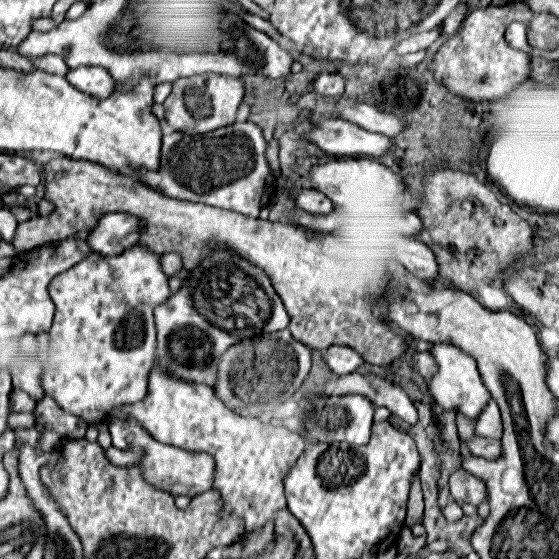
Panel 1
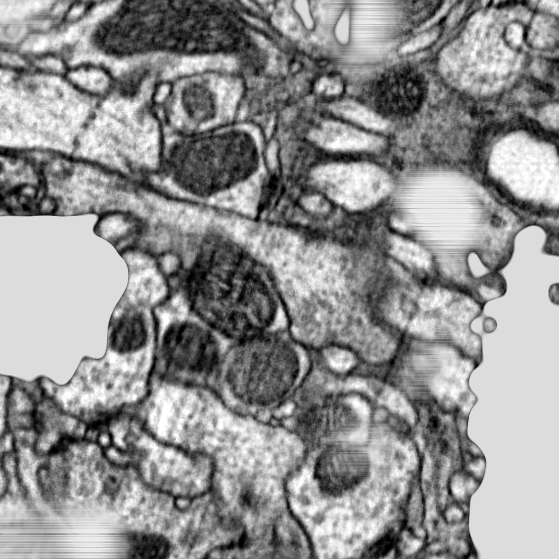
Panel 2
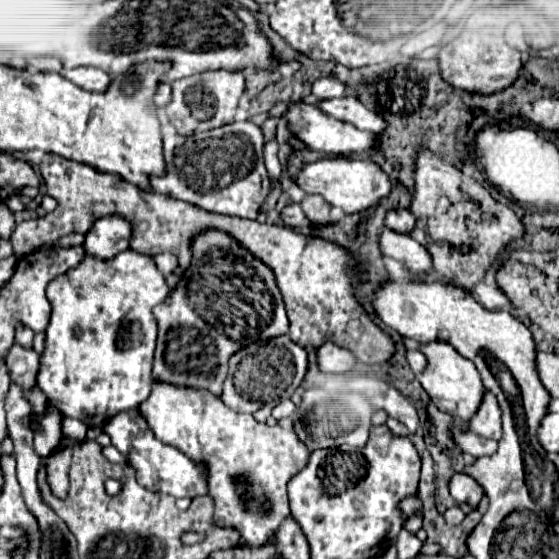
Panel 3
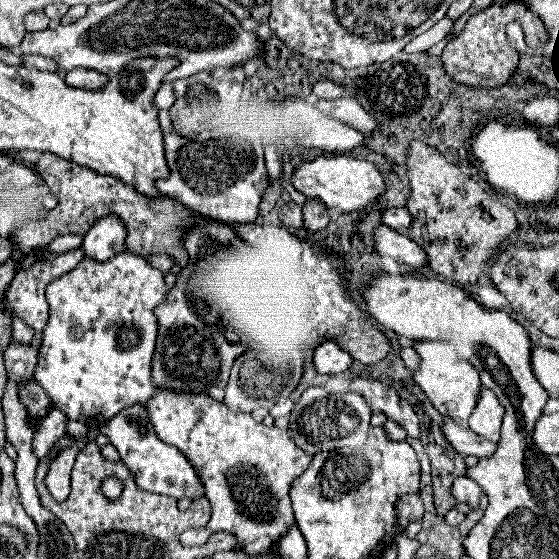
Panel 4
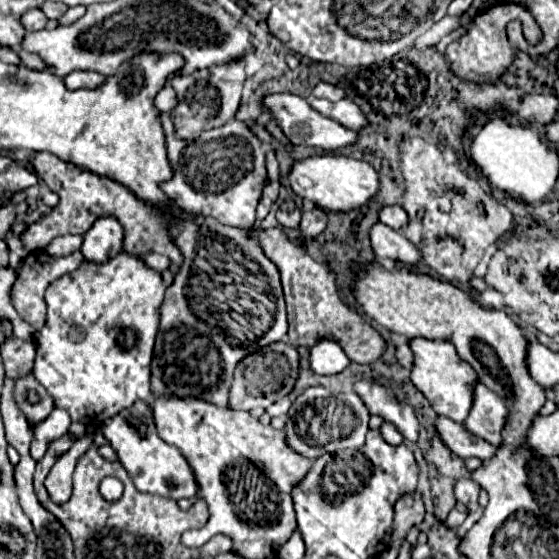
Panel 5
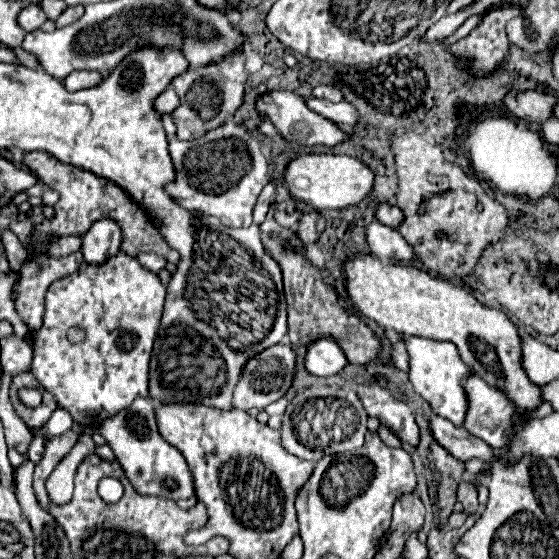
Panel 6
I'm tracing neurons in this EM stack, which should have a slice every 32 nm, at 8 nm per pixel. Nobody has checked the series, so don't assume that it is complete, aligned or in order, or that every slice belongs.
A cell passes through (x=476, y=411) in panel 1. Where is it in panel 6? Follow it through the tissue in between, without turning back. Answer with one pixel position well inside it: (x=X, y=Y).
(x=437, y=373)

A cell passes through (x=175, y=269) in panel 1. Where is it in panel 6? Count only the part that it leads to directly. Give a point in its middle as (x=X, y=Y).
(x=154, y=263)

